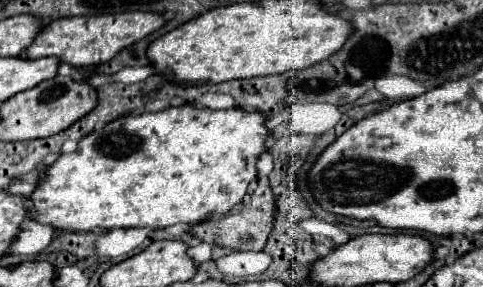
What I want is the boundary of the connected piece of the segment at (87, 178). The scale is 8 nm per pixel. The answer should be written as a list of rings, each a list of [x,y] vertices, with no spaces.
[[[183,104],[113,120],[79,140],[75,152],[61,152],[59,158],[43,170],[37,188],[29,196],[35,210],[33,220],[57,230],[93,232],[97,228],[165,228],[223,216],[243,202],[249,182],[257,178],[255,162],[257,156],[267,150],[265,142],[269,136],[271,132],[265,128],[265,116],[241,108],[209,110]]]

